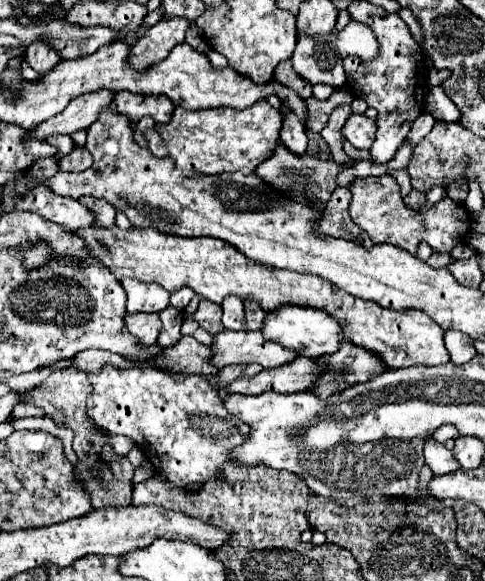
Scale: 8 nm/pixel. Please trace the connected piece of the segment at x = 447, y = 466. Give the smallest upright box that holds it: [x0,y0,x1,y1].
[424,439,460,473]

